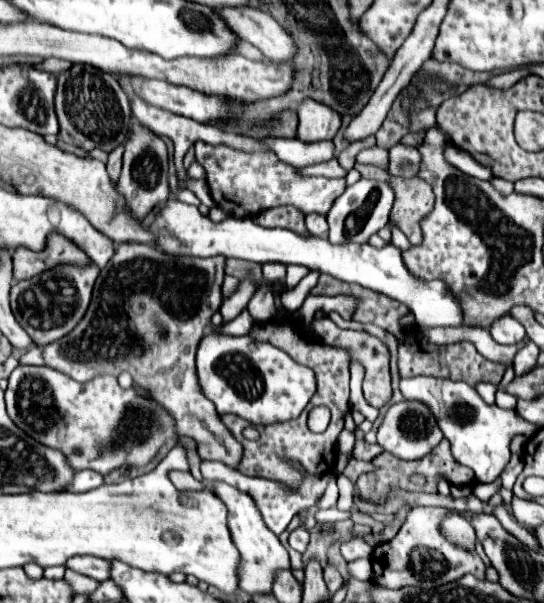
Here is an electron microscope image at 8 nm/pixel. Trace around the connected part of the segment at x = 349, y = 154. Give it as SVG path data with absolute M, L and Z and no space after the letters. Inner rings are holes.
M368 136L368 140L358 140L356 144L350 144L350 147L343 150L337 160L342 168L352 170L352 166L354 166L356 162L356 154L358 154L360 150L364 150L364 148L374 146L374 144L376 144L376 138L374 138L374 136Z

